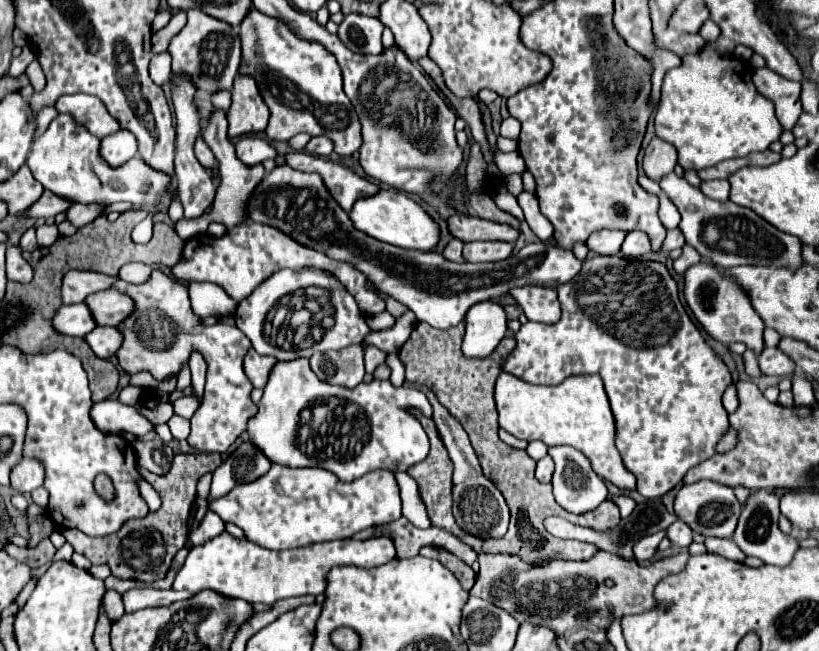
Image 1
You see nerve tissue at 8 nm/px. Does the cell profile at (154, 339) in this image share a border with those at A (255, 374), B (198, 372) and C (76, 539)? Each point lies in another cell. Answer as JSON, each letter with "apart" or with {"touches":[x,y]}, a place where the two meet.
{"A":{"touches":[244,370]},"B":{"touches":[205,371]},"C":{"touches":[207,452]}}

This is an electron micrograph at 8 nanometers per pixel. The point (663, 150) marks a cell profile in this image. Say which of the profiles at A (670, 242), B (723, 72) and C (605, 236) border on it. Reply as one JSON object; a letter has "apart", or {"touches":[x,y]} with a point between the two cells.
{"A":"apart","B":{"touches":[671,144]},"C":"apart"}

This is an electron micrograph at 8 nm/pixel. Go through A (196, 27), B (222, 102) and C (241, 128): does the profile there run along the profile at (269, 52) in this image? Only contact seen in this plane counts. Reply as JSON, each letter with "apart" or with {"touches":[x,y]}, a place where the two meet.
{"A":{"touches":[241,50]},"B":"apart","C":{"touches":[260,95]}}

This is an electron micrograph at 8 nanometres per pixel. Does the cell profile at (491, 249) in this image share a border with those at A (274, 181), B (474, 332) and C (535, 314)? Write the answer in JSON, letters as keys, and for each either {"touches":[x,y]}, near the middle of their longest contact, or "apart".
{"A":{"touches":[488,261]},"B":"apart","C":"apart"}

